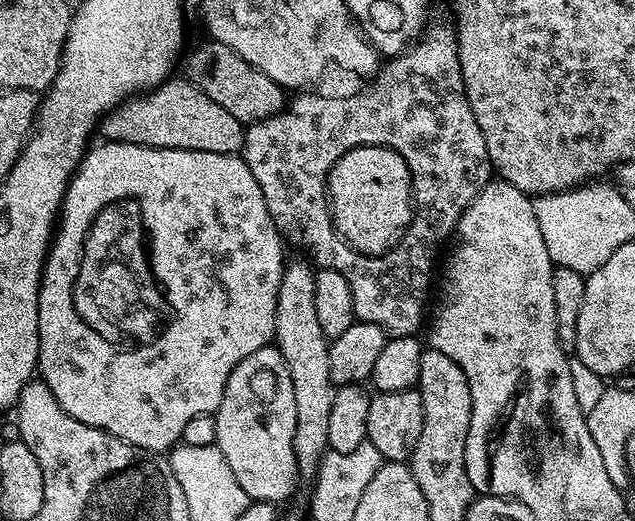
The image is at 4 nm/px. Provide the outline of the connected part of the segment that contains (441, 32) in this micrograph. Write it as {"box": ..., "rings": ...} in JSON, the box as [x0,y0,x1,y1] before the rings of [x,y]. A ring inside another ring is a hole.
{"box":[241,21,493,337],"rings":[[[447,21],[433,25],[408,45],[400,56],[390,58],[372,80],[376,81],[360,97],[322,97],[319,93],[311,93],[315,91],[300,92],[295,95],[300,97],[292,101],[290,98],[289,104],[277,115],[246,126],[241,150],[249,171],[253,171],[253,179],[257,179],[257,187],[261,187],[261,195],[265,199],[265,207],[269,207],[275,230],[284,242],[288,246],[296,245],[304,249],[308,253],[306,256],[319,269],[341,271],[353,291],[356,318],[365,323],[377,323],[391,337],[414,337],[422,325],[424,328],[423,300],[431,285],[431,268],[439,257],[439,248],[447,236],[450,238],[458,230],[461,215],[493,177],[485,135],[481,135],[481,127],[477,127],[473,107],[469,107],[469,99],[465,95],[456,26]],[[359,145],[391,148],[404,157],[411,172],[414,202],[411,223],[383,256],[363,256],[355,252],[332,224],[327,177],[334,164]]]}

